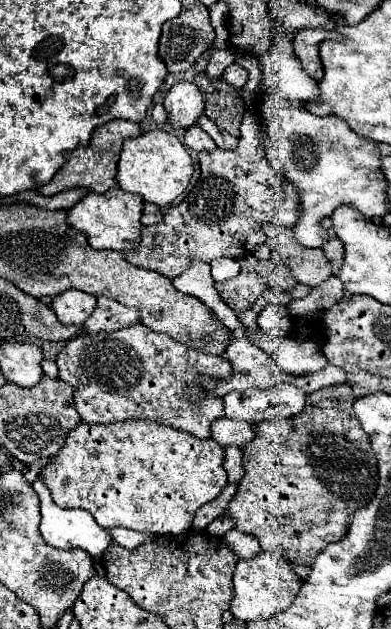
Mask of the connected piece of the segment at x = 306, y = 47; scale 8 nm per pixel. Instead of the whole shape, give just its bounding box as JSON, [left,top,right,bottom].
[292,29,342,81]

